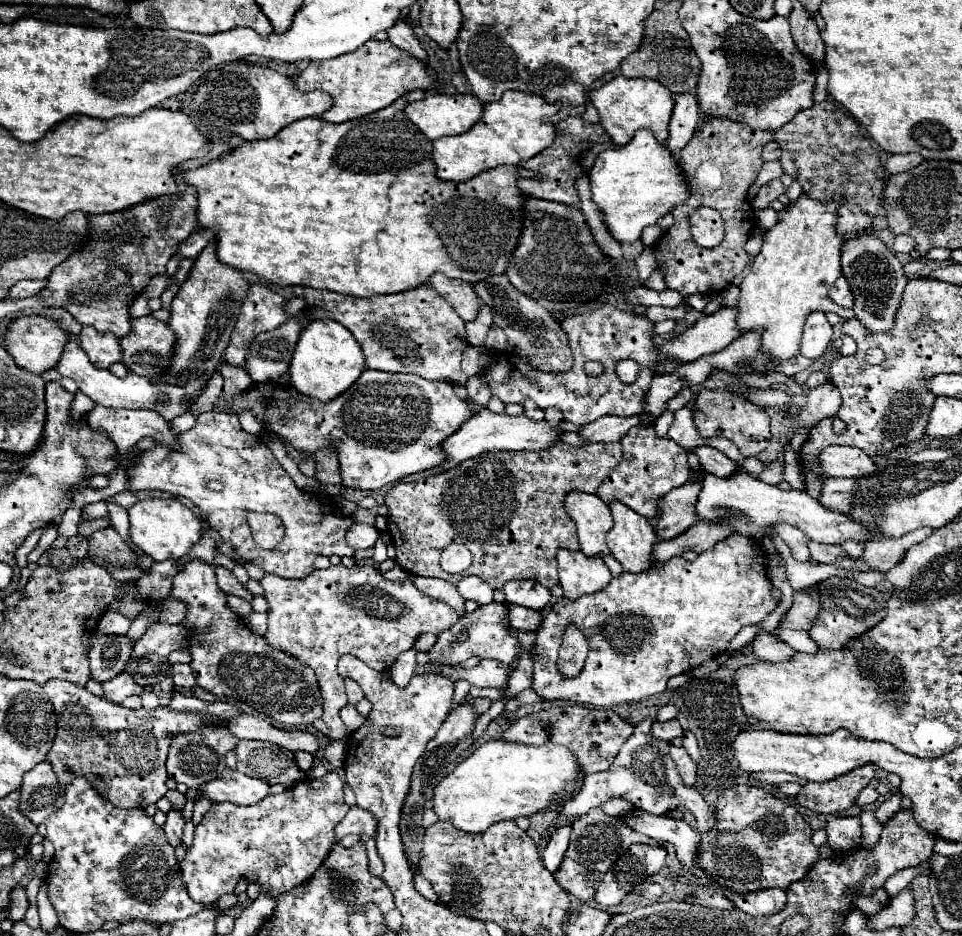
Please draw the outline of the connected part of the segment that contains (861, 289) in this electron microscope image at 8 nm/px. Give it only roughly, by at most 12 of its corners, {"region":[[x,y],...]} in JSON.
{"region":[[875,234],[841,248],[855,318],[893,326],[907,284],[899,258]]}

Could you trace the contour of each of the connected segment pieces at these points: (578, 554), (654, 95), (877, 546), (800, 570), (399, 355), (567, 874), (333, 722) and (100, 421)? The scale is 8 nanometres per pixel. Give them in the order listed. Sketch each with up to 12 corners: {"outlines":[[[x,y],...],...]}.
{"outlines":[[[559,550],[567,598],[603,590],[613,578],[601,556]],[[625,78],[589,94],[613,144],[641,128],[665,142],[671,92]],[[917,528],[903,538],[865,542],[859,558],[871,570],[891,570],[931,528]],[[765,529],[785,561],[793,590],[831,576],[833,564],[797,562],[788,546]],[[431,284],[371,298],[305,288],[367,368],[457,382],[465,322]],[[589,810],[571,826],[555,880],[591,900],[631,846],[665,846],[623,818]],[[369,564],[265,574],[265,644],[315,670],[331,740],[337,660],[389,670],[457,610]],[[93,406],[85,422],[119,452],[141,438],[177,446],[169,422],[153,410]]]}

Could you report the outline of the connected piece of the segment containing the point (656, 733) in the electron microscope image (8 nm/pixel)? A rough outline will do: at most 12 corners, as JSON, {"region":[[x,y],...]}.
{"region":[[677,720],[653,722],[651,736],[671,742],[683,736]]}

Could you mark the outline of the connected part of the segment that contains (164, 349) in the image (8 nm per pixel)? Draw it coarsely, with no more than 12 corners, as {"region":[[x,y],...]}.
{"region":[[153,316],[131,322],[119,342],[127,370],[167,370],[175,334]]}

